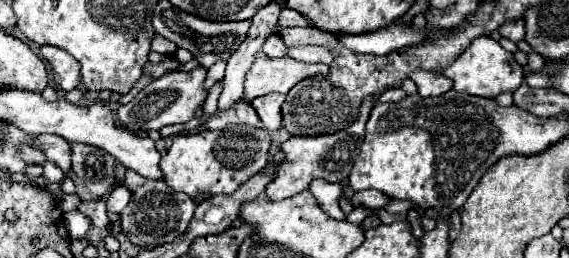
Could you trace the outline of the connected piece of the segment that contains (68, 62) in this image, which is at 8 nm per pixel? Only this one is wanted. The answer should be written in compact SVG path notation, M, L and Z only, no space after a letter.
M42 45L42 57L50 63L52 73L54 73L54 81L58 83L60 89L72 91L72 89L78 87L78 83L80 83L80 63L76 63L72 55L68 55L66 51L62 51L58 47Z

